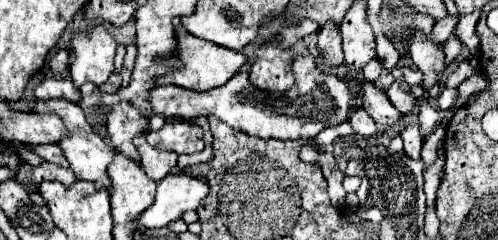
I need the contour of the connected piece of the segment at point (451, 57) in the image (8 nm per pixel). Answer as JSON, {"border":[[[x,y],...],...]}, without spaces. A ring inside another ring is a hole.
{"border":[[[451,36],[451,38],[447,40],[447,44],[443,46],[443,54],[445,54],[445,70],[447,70],[453,62],[457,62],[461,50],[463,50],[463,44],[461,44],[455,36]]]}

